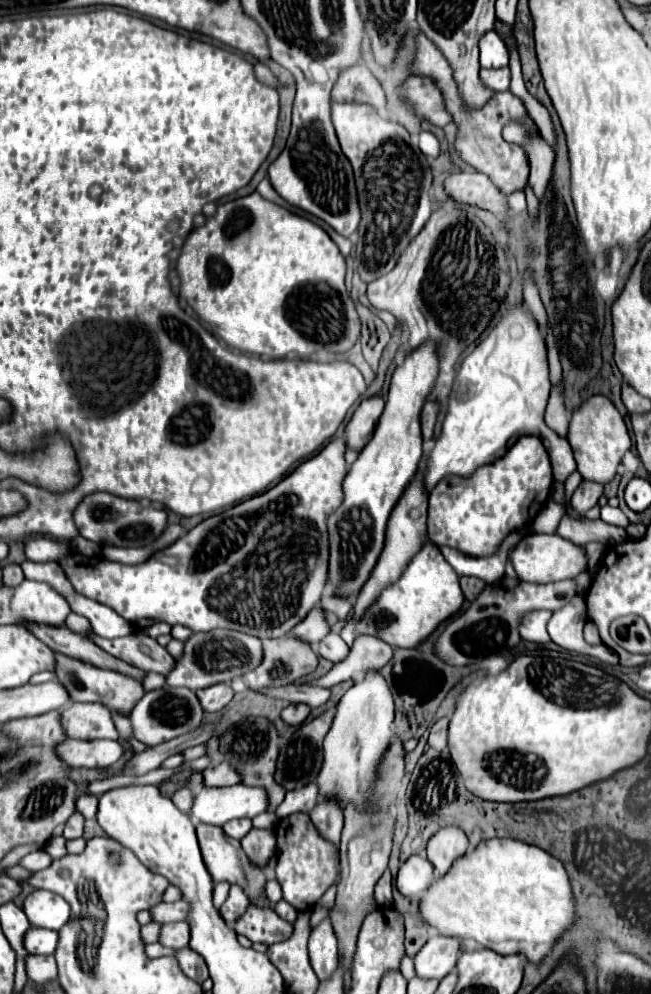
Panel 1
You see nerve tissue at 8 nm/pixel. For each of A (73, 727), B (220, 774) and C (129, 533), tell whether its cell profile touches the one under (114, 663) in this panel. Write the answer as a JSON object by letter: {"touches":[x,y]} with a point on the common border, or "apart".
{"A":"apart","B":"apart","C":"apart"}

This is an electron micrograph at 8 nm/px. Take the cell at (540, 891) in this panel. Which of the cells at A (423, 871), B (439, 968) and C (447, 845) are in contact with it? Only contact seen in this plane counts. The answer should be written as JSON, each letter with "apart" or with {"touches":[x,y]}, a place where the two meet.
{"A":{"touches":[426,888]},"B":{"touches":[448,936]},"C":{"touches":[452,863]}}

